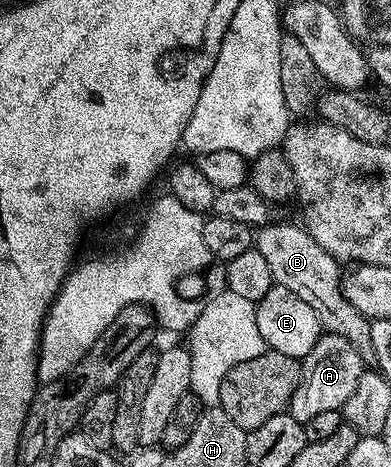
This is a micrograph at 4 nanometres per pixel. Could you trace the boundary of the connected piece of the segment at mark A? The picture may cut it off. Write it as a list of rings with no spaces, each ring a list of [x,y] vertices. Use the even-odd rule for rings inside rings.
[[[322,334],[301,363],[301,380],[291,397],[287,413],[295,417],[295,421],[305,424],[319,413],[341,411],[347,397],[355,393],[355,385],[359,385],[359,377],[367,369],[367,363],[361,359],[364,359],[362,352],[357,351],[355,345],[347,341],[347,337]]]

